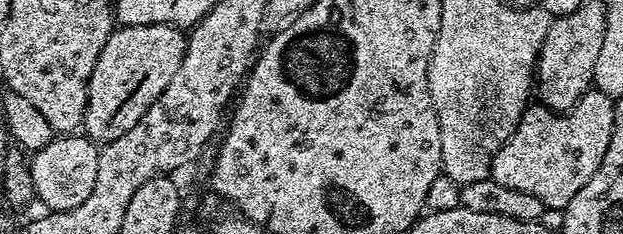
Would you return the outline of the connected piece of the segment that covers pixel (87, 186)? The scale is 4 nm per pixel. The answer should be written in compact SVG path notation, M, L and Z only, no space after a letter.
M82 134L53 137L44 148L34 152L29 159L32 189L35 197L47 205L49 211L68 211L85 202L93 192L98 176L99 147Z

